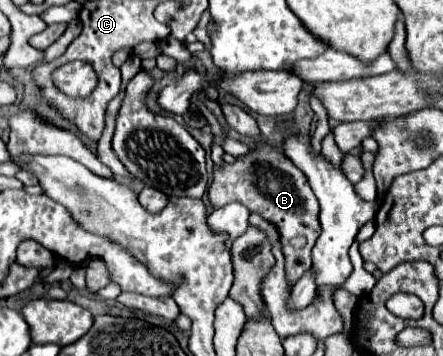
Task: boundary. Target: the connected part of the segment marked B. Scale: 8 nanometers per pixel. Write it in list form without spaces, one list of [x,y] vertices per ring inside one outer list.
[[[265,144],[249,152],[245,158],[237,158],[233,164],[223,164],[221,170],[215,170],[207,196],[213,208],[221,208],[229,202],[241,202],[251,212],[259,212],[277,226],[291,284],[311,268],[311,248],[319,238],[319,202],[307,184],[305,174],[279,150]]]

